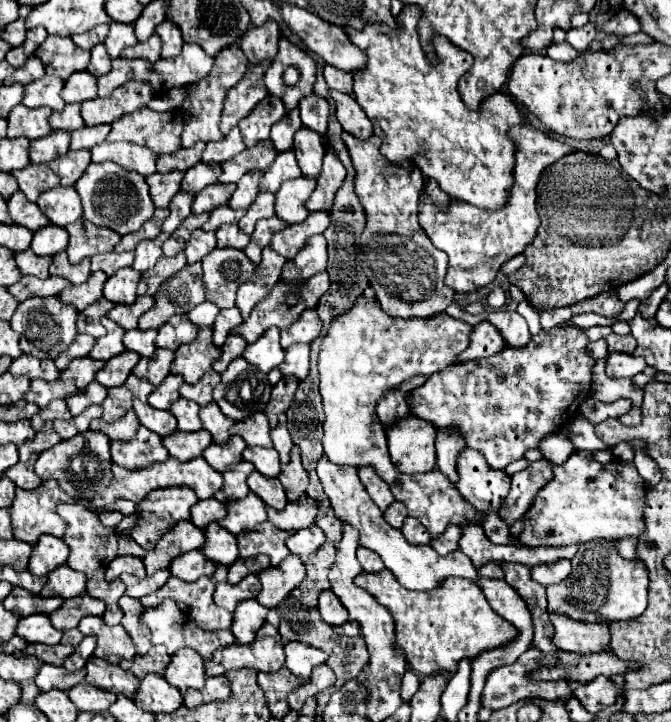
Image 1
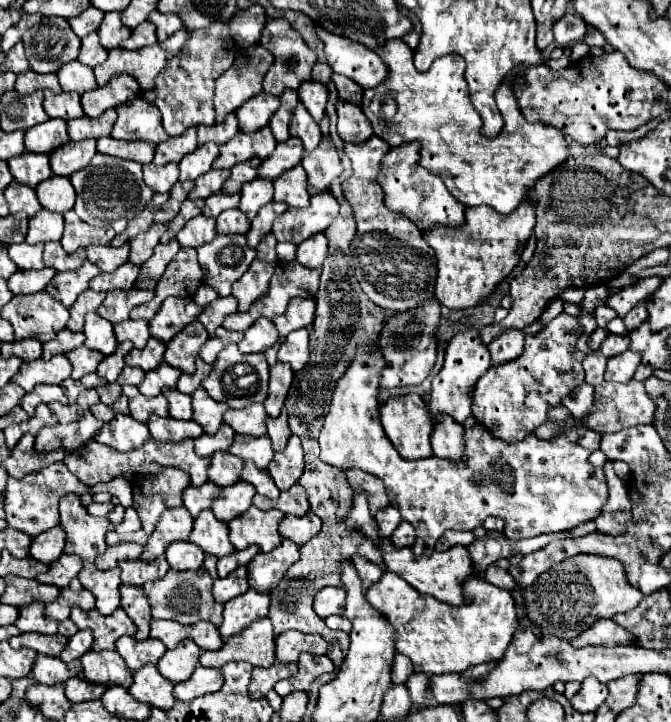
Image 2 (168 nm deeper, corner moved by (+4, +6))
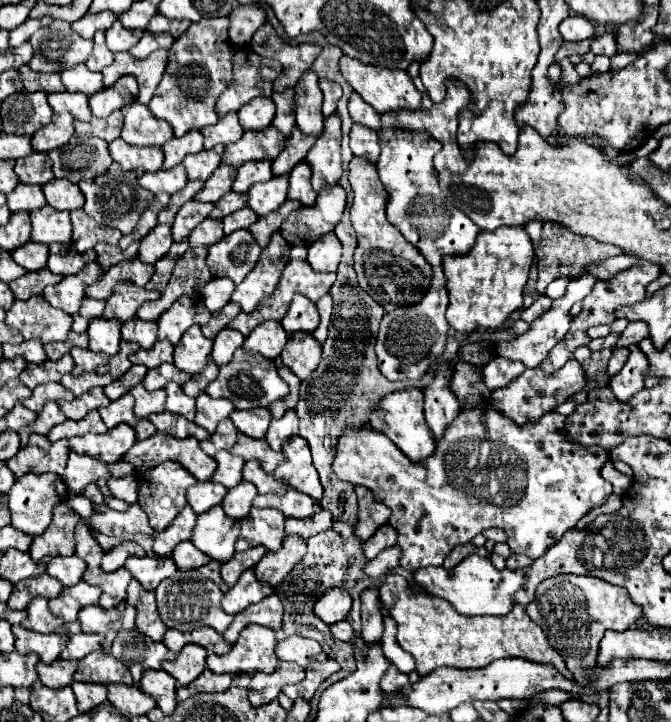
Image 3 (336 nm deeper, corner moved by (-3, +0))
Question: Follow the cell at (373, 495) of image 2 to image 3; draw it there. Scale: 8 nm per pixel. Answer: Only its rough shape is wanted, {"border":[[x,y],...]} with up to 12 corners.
{"border":[[355,486],[359,522],[355,534],[365,542],[389,520],[391,510],[367,488]]}

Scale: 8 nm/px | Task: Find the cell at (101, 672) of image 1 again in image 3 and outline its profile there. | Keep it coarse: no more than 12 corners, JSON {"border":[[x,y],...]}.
{"border":[[91,652],[79,660],[77,682],[131,686],[129,668]]}

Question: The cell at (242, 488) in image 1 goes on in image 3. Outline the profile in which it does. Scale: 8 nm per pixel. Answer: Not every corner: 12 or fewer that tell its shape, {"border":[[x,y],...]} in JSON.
{"border":[[227,450],[215,454],[211,480],[227,490],[241,482],[245,460]]}

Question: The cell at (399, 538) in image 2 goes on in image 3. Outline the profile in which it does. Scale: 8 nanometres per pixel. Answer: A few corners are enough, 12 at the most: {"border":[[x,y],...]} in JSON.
{"border":[[399,544],[385,548],[369,560],[365,572],[371,578],[399,566]]}

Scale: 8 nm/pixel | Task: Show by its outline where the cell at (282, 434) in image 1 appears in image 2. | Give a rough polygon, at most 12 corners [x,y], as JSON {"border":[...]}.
{"border":[[286,410],[278,418],[266,418],[274,450],[284,450],[290,428]]}

